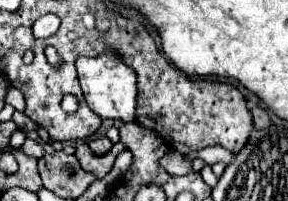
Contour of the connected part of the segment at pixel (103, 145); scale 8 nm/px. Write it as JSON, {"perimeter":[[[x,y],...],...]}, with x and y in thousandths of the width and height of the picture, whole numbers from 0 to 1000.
{"perimeter":[[[368,677],[313,706],[313,746],[319,746],[333,776],[361,776],[368,756],[382,756],[382,736],[389,736],[389,706],[382,706],[382,687],[368,687]]]}

